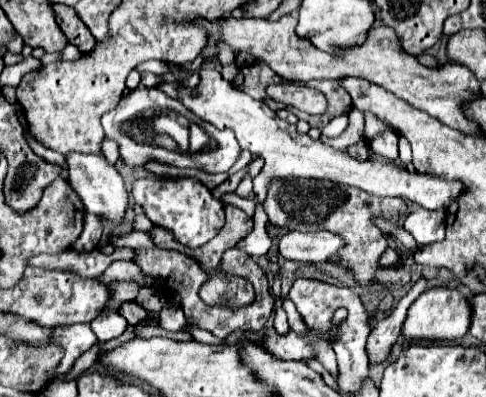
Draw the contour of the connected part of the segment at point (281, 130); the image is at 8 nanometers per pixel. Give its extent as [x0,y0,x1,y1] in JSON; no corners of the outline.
[180,68,466,216]

